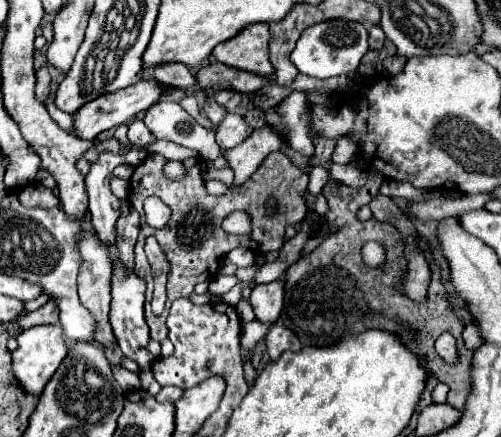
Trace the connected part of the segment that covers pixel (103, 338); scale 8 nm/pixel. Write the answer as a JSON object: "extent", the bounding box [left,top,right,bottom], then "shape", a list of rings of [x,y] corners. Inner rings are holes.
{"extent":[79,231,117,347],"shape":[[[83,231],[83,271],[79,273],[79,297],[81,303],[95,317],[95,341],[103,347],[117,347],[115,335],[109,325],[109,301],[111,301],[111,263],[107,263],[107,251],[99,247],[97,235]]]}

